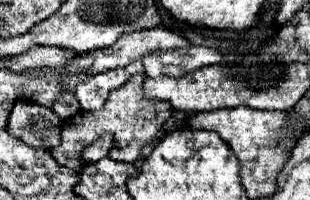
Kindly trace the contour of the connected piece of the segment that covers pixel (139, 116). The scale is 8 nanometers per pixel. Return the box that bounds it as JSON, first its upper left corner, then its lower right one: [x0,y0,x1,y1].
[50,75,172,171]

